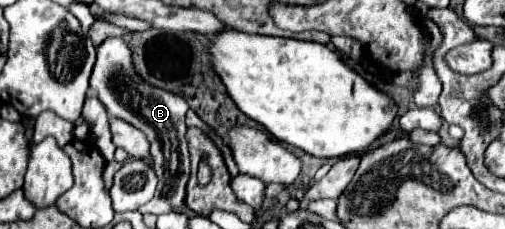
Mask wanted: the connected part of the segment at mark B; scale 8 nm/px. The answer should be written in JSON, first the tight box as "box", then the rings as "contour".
{"box":[91,39,189,213],"contour":[[[107,39],[97,47],[97,63],[91,73],[91,87],[99,93],[99,101],[105,105],[109,115],[119,117],[137,129],[141,129],[149,143],[151,143],[151,155],[153,155],[153,169],[159,179],[157,191],[153,199],[139,207],[141,213],[169,213],[175,207],[185,209],[185,189],[189,181],[189,149],[187,149],[187,127],[185,127],[185,115],[189,105],[181,95],[159,91],[157,87],[151,87],[149,83],[143,83],[131,71],[131,53],[127,51],[127,45],[119,39]]]}

